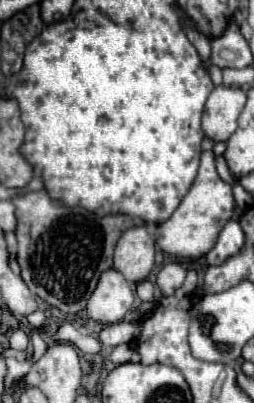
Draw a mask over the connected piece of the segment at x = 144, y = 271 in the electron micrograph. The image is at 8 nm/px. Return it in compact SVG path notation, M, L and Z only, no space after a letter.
M134 227L124 231L114 251L114 269L130 283L148 279L154 267L154 239L146 227Z

